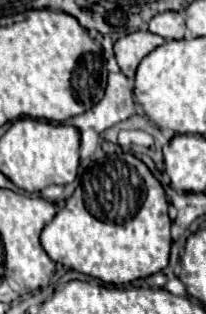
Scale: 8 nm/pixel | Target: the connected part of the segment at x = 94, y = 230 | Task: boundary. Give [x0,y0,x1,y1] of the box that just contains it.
[40,153,172,285]

